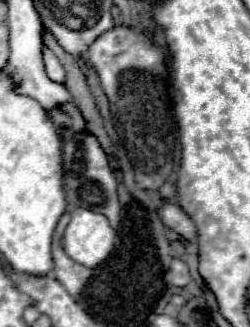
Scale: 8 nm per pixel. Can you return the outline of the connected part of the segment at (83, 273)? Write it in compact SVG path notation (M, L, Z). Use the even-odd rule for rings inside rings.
M64 214L56 226L54 232L54 240L52 240L52 256L54 256L54 276L58 278L58 282L72 294L78 296L82 292L82 288L86 286L92 270L74 262L72 258L68 258L68 254L62 248L62 236L64 230L70 222L70 214Z

